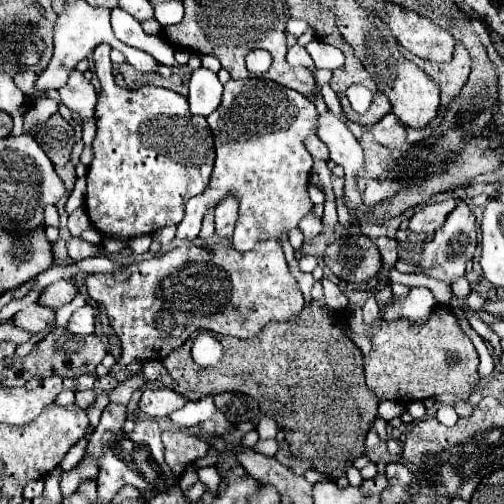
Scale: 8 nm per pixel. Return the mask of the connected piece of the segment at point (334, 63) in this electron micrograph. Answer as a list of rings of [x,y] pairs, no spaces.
[[[319,39],[311,41],[305,49],[309,51],[309,55],[311,55],[311,59],[315,61],[315,67],[317,67],[317,69],[331,69],[331,71],[335,71],[335,69],[339,69],[339,67],[343,65],[343,61],[345,61],[343,53],[341,53],[337,47],[329,45],[329,43],[323,43],[323,41],[319,41]]]

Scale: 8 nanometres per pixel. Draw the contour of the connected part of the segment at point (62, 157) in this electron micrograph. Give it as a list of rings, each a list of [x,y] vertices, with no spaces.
[[[51,115],[47,121],[39,123],[31,135],[55,165],[65,165],[69,161],[75,139],[71,125],[61,115]]]

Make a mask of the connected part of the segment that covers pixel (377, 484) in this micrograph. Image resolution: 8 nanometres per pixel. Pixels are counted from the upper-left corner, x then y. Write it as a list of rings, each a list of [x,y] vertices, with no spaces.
[[[377,475],[375,479],[363,481],[361,491],[363,491],[365,495],[375,495],[375,493],[381,493],[385,487],[387,487],[387,479],[385,479],[385,475]]]

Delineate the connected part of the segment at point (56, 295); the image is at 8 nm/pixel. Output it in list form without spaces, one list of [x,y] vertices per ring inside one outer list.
[[[61,279],[61,281],[43,289],[43,293],[39,295],[39,303],[49,309],[57,309],[57,307],[73,301],[75,295],[77,295],[77,287],[71,281]]]

